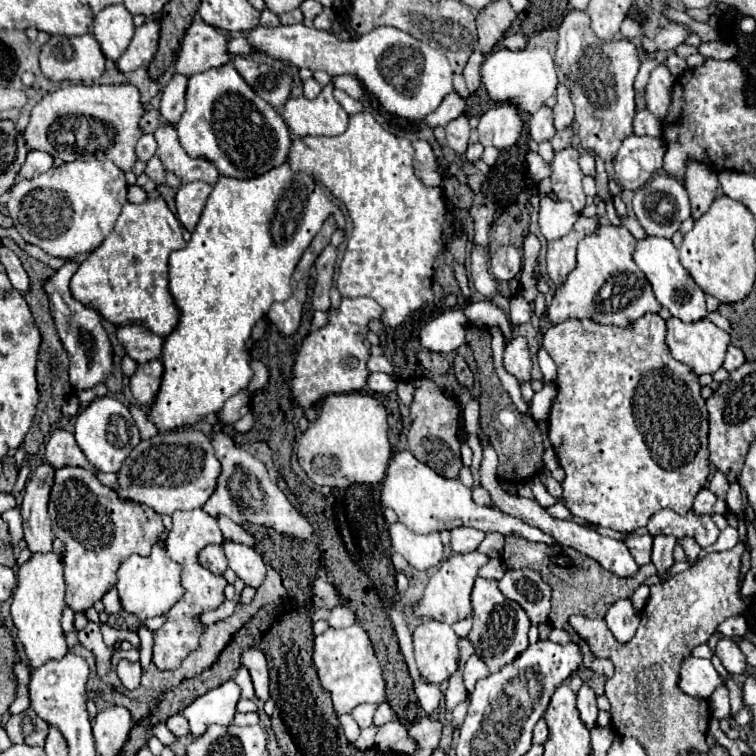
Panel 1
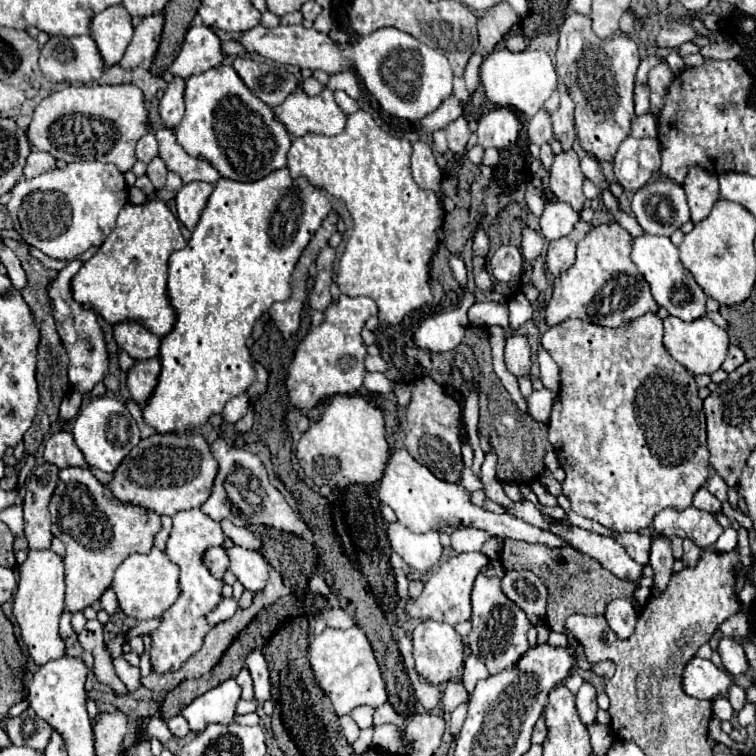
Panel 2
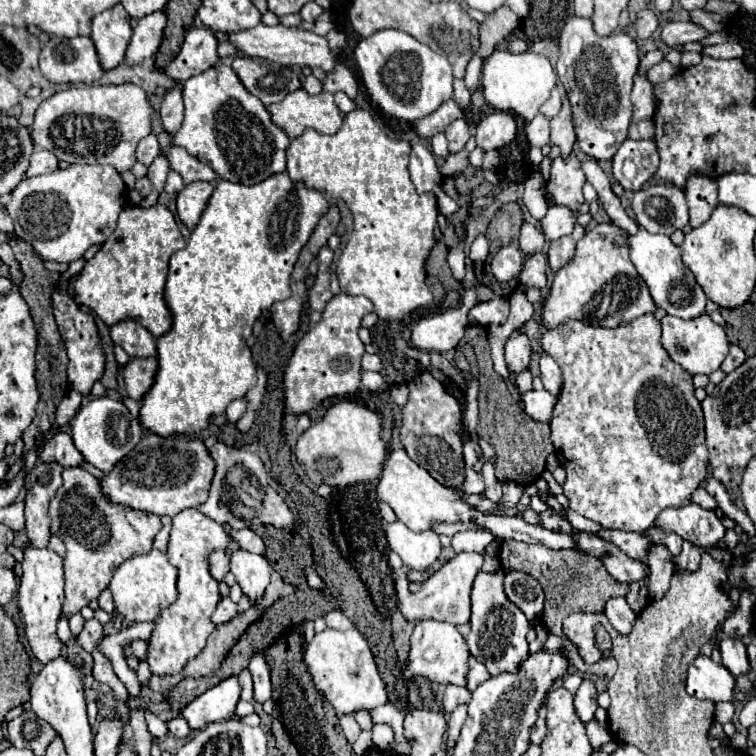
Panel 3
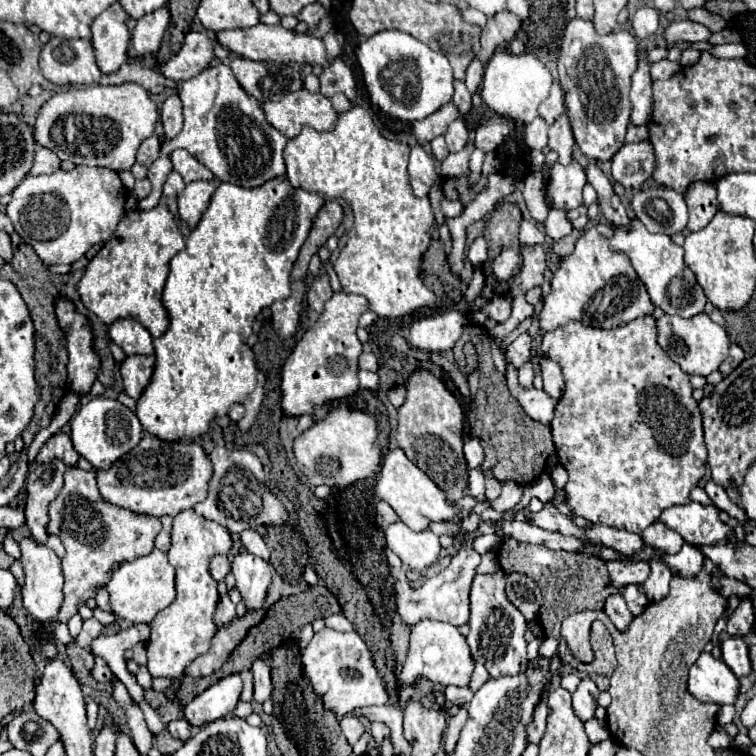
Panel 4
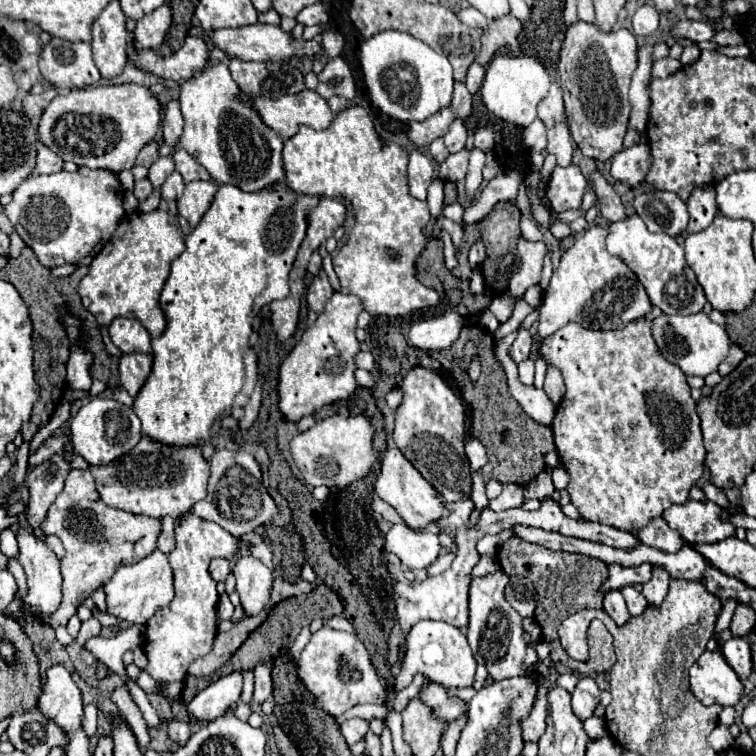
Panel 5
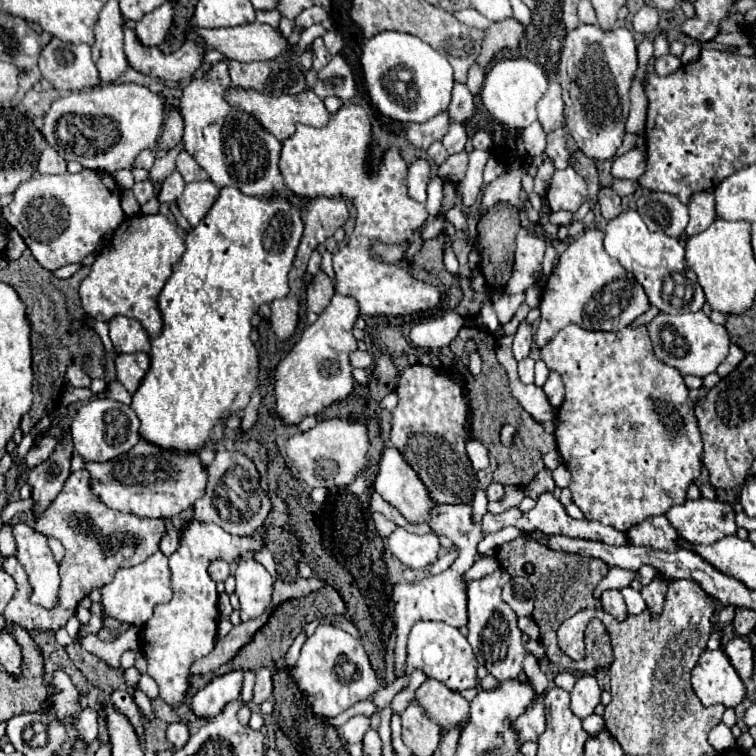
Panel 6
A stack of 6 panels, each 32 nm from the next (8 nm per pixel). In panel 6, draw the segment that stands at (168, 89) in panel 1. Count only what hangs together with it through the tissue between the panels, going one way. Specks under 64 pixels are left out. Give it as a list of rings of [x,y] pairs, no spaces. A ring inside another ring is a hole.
[[[172,106],[166,114],[166,122],[164,122],[164,132],[162,132],[162,138],[158,142],[160,148],[174,148],[180,144],[180,138],[182,138],[182,128],[184,128],[184,120],[182,120],[182,114],[178,110],[178,106]]]

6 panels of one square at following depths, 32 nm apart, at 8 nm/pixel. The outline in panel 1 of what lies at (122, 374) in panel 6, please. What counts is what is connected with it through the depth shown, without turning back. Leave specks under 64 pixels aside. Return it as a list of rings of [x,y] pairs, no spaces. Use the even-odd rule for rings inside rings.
[[[152,360],[148,364],[138,366],[136,374],[130,378],[130,390],[142,406],[154,404],[154,400],[158,398],[158,392],[160,392],[162,376],[164,376],[162,360]]]

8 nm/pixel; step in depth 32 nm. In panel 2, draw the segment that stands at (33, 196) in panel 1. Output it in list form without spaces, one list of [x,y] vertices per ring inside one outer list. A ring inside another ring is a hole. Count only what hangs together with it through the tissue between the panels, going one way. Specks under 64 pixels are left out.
[[[72,162],[36,178],[20,178],[8,202],[16,232],[30,246],[58,260],[76,260],[92,246],[100,246],[116,226],[118,212],[128,202],[124,174],[108,162]]]

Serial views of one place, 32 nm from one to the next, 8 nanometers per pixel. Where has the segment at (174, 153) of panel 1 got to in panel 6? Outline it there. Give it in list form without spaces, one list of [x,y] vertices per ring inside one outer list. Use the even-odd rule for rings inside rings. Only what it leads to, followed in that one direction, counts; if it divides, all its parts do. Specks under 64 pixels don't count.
[[[182,150],[182,152],[178,154],[178,158],[176,158],[176,168],[178,168],[178,172],[182,174],[182,178],[184,178],[186,182],[192,182],[192,180],[208,180],[206,170],[200,168],[200,166],[196,164],[196,160],[194,160],[186,150]]]

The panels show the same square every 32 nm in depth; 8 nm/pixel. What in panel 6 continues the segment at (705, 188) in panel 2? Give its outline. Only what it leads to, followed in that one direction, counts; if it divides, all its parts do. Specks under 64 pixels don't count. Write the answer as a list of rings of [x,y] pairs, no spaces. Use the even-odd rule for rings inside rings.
[[[712,190],[696,192],[688,202],[688,212],[690,212],[690,222],[686,226],[686,236],[694,236],[706,230],[712,224],[712,220],[716,220],[714,192]]]

